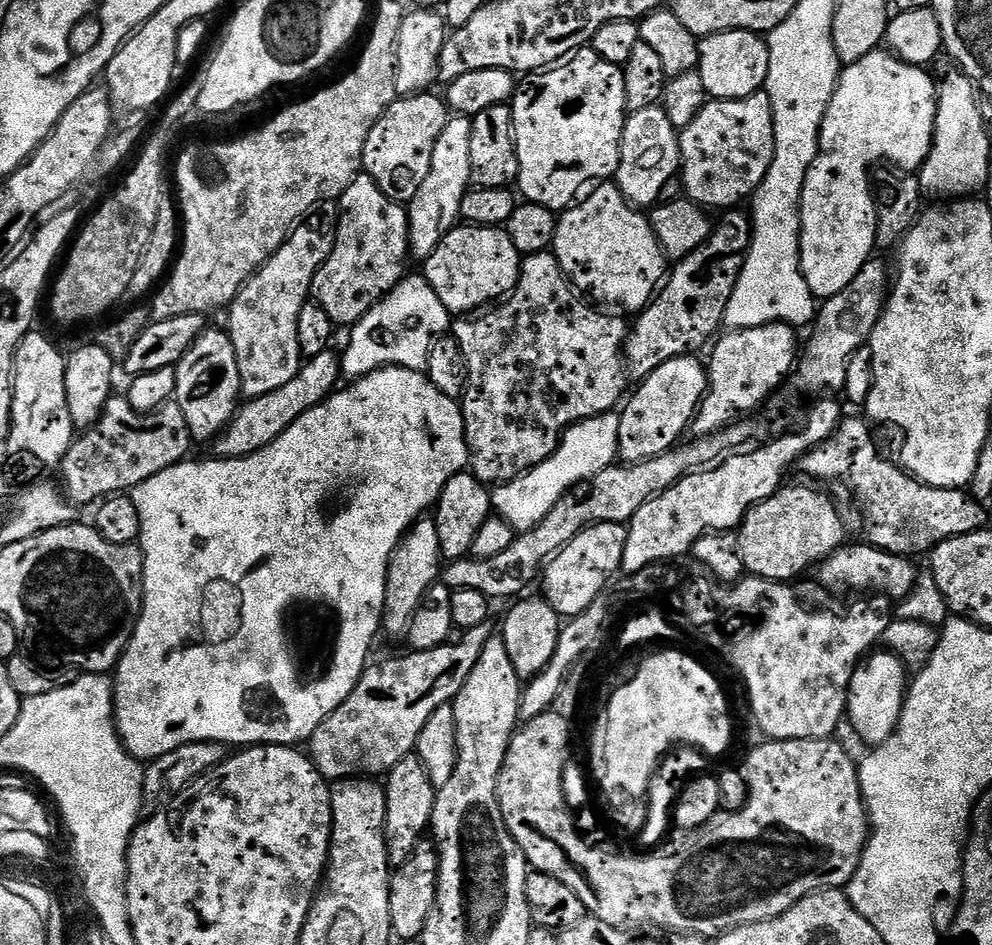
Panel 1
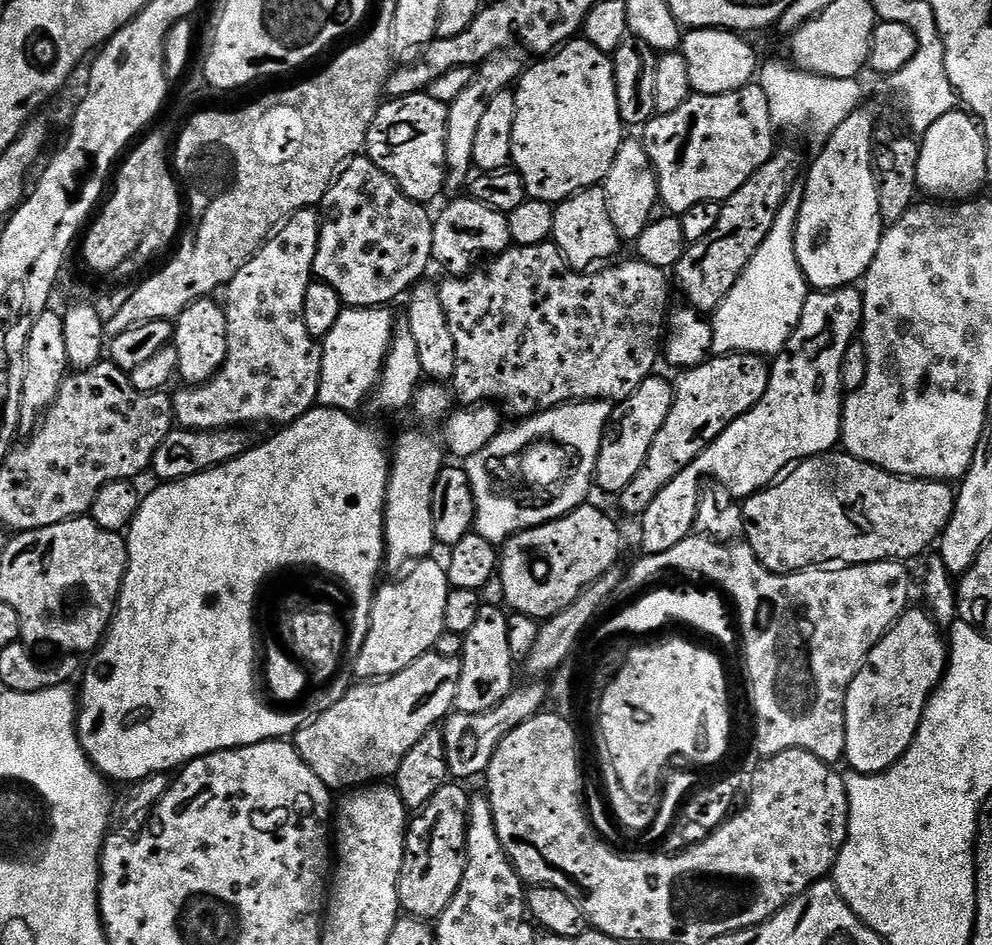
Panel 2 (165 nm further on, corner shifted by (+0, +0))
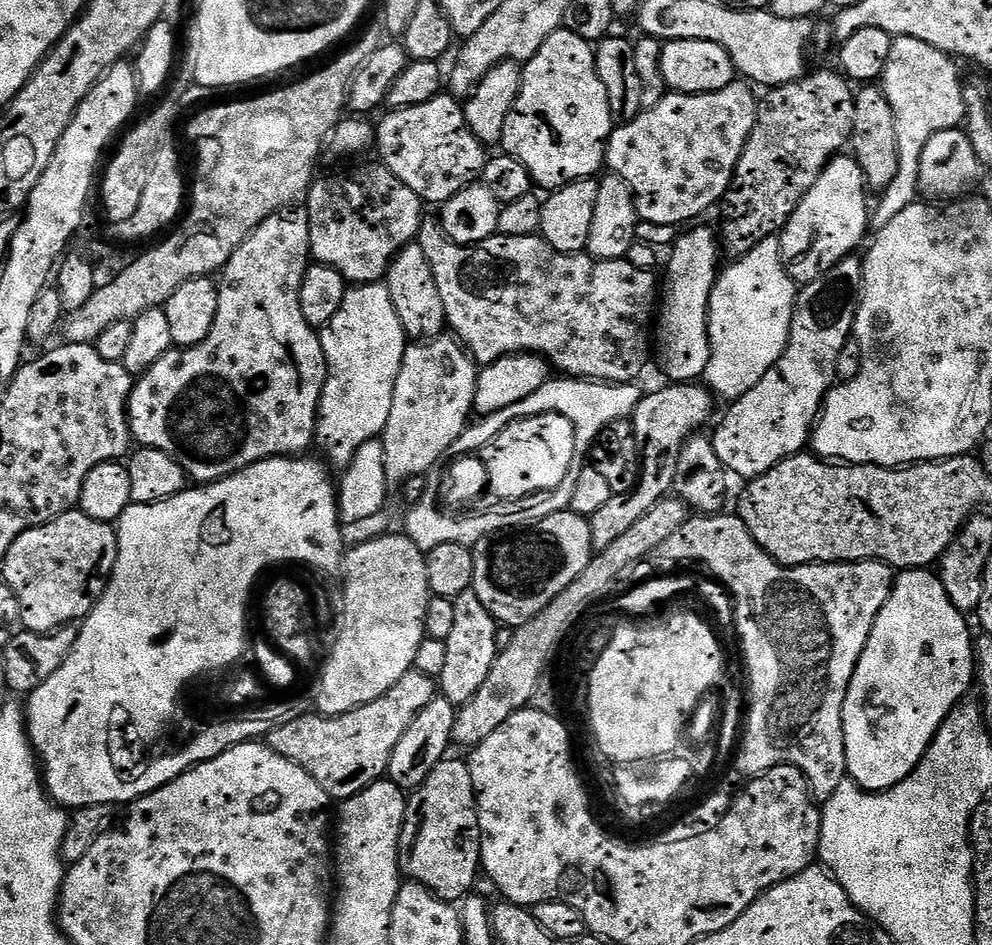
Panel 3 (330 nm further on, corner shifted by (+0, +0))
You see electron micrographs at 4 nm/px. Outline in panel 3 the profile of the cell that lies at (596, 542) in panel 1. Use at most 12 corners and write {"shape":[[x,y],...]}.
{"shape":[[550,514],[475,553],[471,591],[513,630],[594,555],[589,517]]}

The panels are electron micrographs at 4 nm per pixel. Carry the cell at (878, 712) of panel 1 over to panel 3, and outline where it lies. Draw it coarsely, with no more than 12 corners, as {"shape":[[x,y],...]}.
{"shape":[[932,570],[895,577],[842,710],[848,776],[898,786],[974,684]]}

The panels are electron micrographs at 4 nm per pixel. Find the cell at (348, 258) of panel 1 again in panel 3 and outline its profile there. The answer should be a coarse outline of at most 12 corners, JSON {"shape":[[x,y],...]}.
{"shape":[[383,163],[308,189],[311,259],[378,284],[423,200]]}

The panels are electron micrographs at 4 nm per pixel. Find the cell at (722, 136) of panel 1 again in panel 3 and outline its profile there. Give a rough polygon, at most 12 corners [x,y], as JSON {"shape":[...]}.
{"shape":[[751,83],[672,92],[613,127],[606,164],[641,221],[723,201]]}

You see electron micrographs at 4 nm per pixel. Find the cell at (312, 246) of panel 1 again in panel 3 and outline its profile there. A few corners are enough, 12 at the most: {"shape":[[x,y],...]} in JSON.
{"shape":[[307,207],[218,276],[205,340],[133,383],[137,445],[203,486],[317,443]]}

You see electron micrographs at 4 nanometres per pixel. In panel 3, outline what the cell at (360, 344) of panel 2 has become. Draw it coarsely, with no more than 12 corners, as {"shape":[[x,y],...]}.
{"shape":[[384,282],[319,329],[316,419],[344,470],[383,437],[410,341]]}

